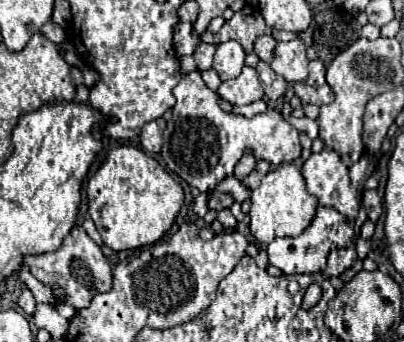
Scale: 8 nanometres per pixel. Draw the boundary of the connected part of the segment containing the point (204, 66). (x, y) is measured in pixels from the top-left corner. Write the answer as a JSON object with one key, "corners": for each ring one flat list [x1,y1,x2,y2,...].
{"corners":[[204,42,196,48,196,52,194,52,194,60,196,60,196,66,198,66,200,72,212,68,214,50,216,50,216,46,212,46,212,44,204,44]]}

